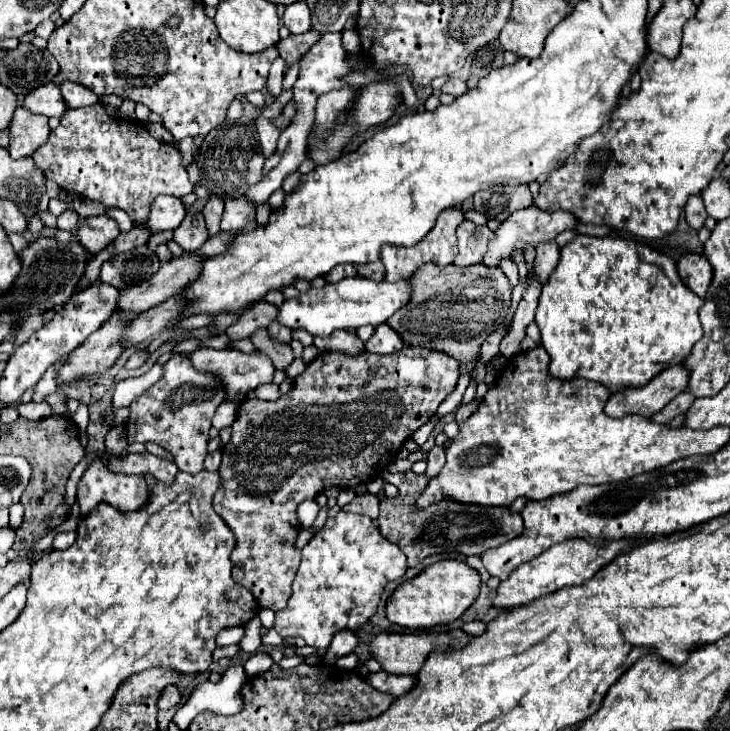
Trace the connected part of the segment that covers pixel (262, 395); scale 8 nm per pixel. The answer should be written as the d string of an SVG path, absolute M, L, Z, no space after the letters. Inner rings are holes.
M275 383L259 385L253 393L255 393L257 399L263 399L263 401L277 401L277 399L281 397L281 393L279 393L279 385L275 385Z

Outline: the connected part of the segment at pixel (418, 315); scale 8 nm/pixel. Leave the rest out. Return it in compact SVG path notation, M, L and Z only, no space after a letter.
M425 263L421 265L421 269L417 269L417 273L413 273L409 283L411 283L409 303L401 307L393 317L389 317L387 325L401 335L405 345L421 345L433 351L441 351L449 357L455 357L459 363L475 363L479 359L483 341L501 325L511 303L511 287L505 273L485 265L471 265L465 269L447 265L441 269L437 265Z

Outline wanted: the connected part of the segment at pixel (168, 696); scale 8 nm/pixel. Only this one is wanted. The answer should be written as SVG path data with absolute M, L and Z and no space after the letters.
M171 685L165 689L165 693L161 693L159 709L173 709L175 705L179 705L179 701L181 701L181 693L175 685Z

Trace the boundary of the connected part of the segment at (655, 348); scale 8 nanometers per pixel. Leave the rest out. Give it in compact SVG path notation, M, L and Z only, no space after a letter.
M589 235L575 237L561 249L559 265L541 289L535 315L535 321L541 329L541 345L551 357L549 375L563 381L585 377L605 385L611 393L647 385L663 369L683 363L689 357L693 345L703 337L697 315L703 299L697 295L707 293L711 277L713 267L703 255L697 253L683 255L675 267L673 259L649 249L641 241Z

